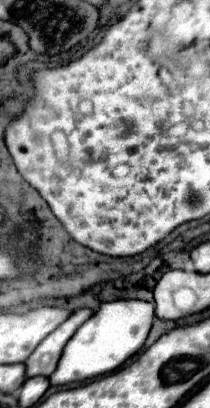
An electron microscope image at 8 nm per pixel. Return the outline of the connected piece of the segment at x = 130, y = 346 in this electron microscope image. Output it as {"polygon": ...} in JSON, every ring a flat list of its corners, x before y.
{"polygon":[[114,300,104,302,98,312,94,312,86,324,76,330,68,340,58,368,50,376,52,386,64,386,72,382,84,382,104,376,120,368,128,358,132,358,146,342,150,326,154,320,154,304,142,300]]}

